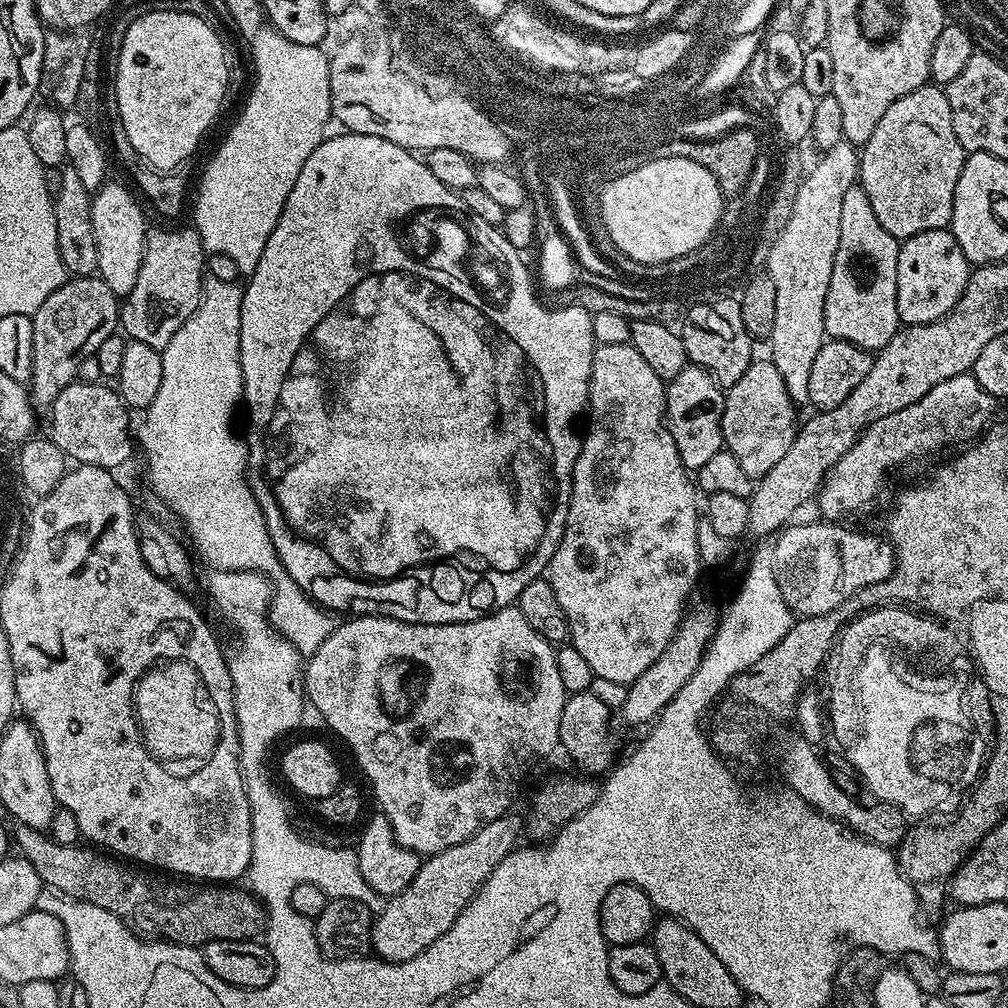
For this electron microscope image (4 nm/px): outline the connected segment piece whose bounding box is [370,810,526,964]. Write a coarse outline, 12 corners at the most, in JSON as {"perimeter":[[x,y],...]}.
{"perimeter":[[505,812],[435,852],[375,913],[389,964],[438,942],[498,862],[523,815]]}

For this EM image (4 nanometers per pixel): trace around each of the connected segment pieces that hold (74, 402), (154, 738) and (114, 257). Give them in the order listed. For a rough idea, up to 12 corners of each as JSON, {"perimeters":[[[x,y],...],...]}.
{"perimeters":[[[79,378],[50,409],[69,461],[117,470],[134,428],[115,387]],[[149,669],[133,704],[163,763],[214,751],[216,722],[194,706],[194,672]],[[110,180],[93,193],[97,275],[117,298],[138,282],[144,212]]]}

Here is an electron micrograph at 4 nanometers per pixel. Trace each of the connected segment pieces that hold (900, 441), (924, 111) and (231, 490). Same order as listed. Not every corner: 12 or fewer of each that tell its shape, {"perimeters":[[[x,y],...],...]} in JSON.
{"perimeters":[[[971,374],[863,429],[818,491],[825,521],[888,472],[972,442],[997,401]],[[948,93],[895,100],[858,184],[903,242],[951,225],[966,153]],[[205,275],[138,444],[195,551],[261,572],[301,654],[334,616],[286,574],[232,415],[243,287]]]}

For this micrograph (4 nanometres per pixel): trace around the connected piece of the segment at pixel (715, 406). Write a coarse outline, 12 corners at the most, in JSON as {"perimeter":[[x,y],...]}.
{"perimeter":[[704,368],[667,381],[678,458],[698,470],[724,448],[724,392]]}

